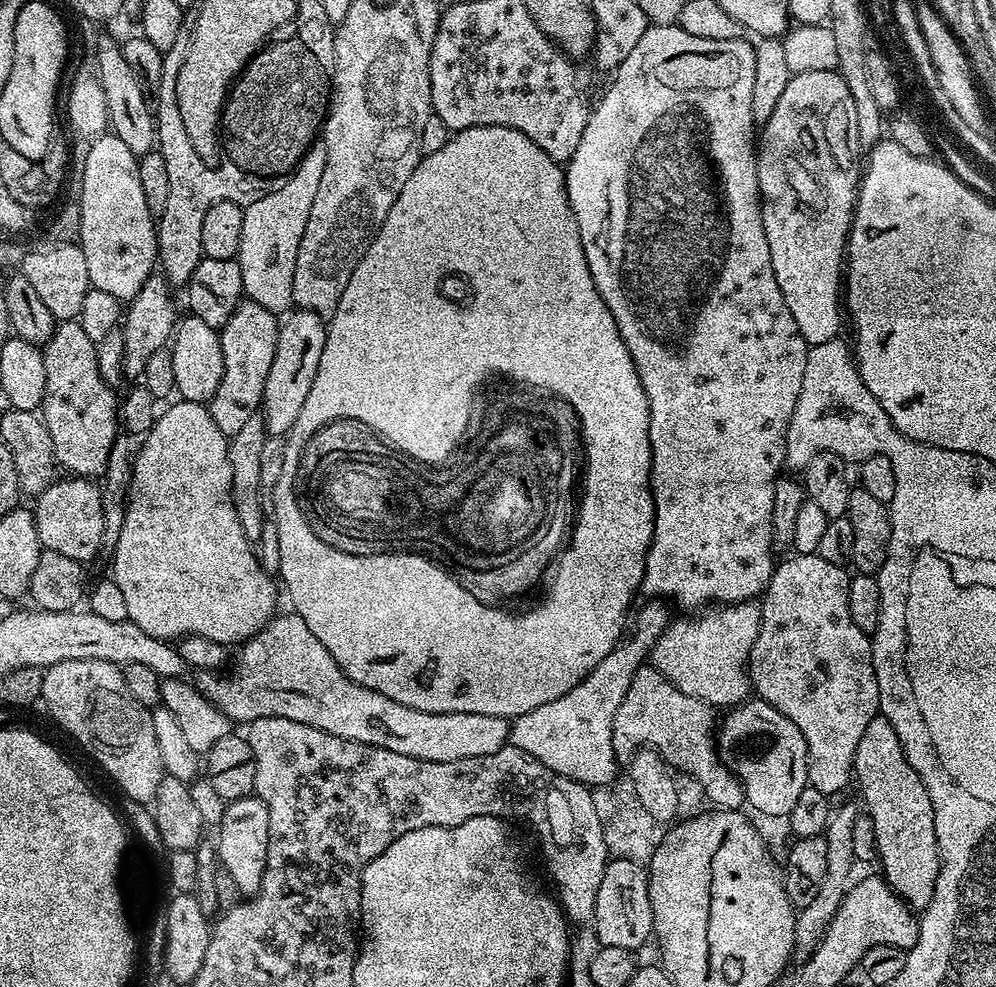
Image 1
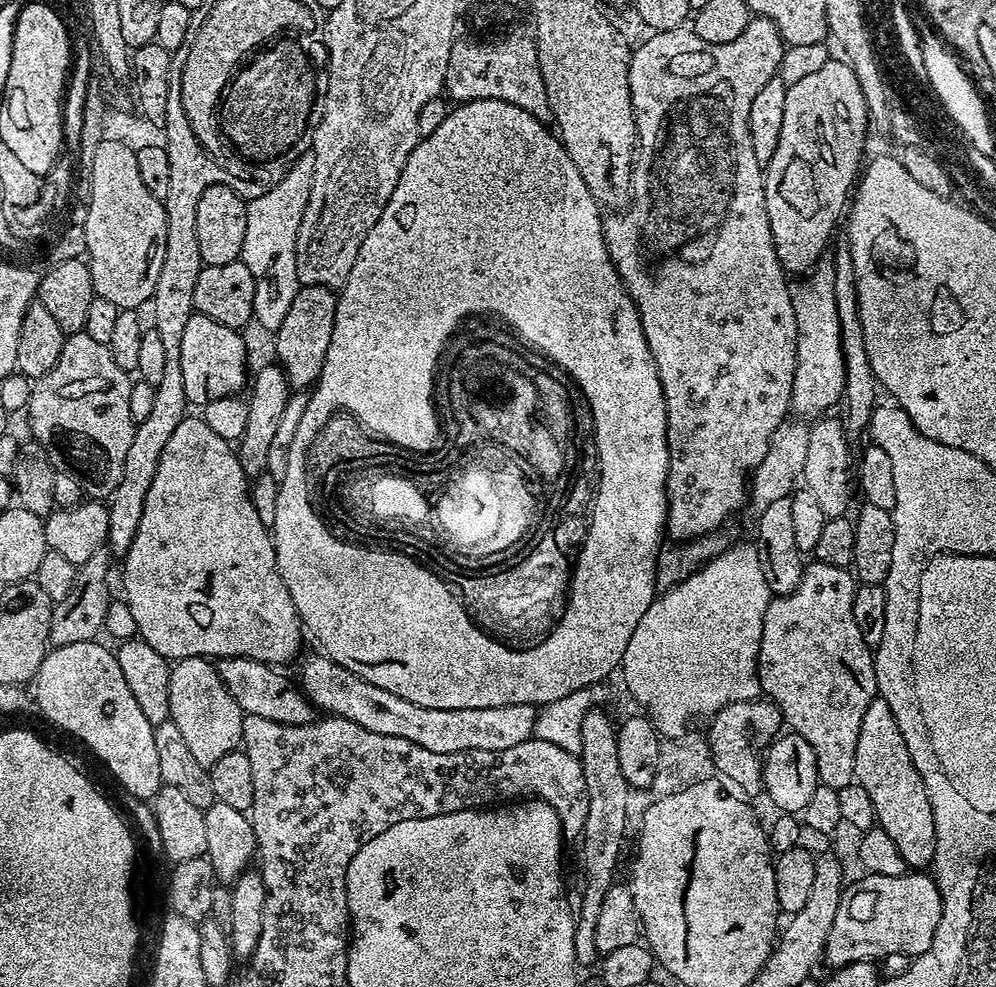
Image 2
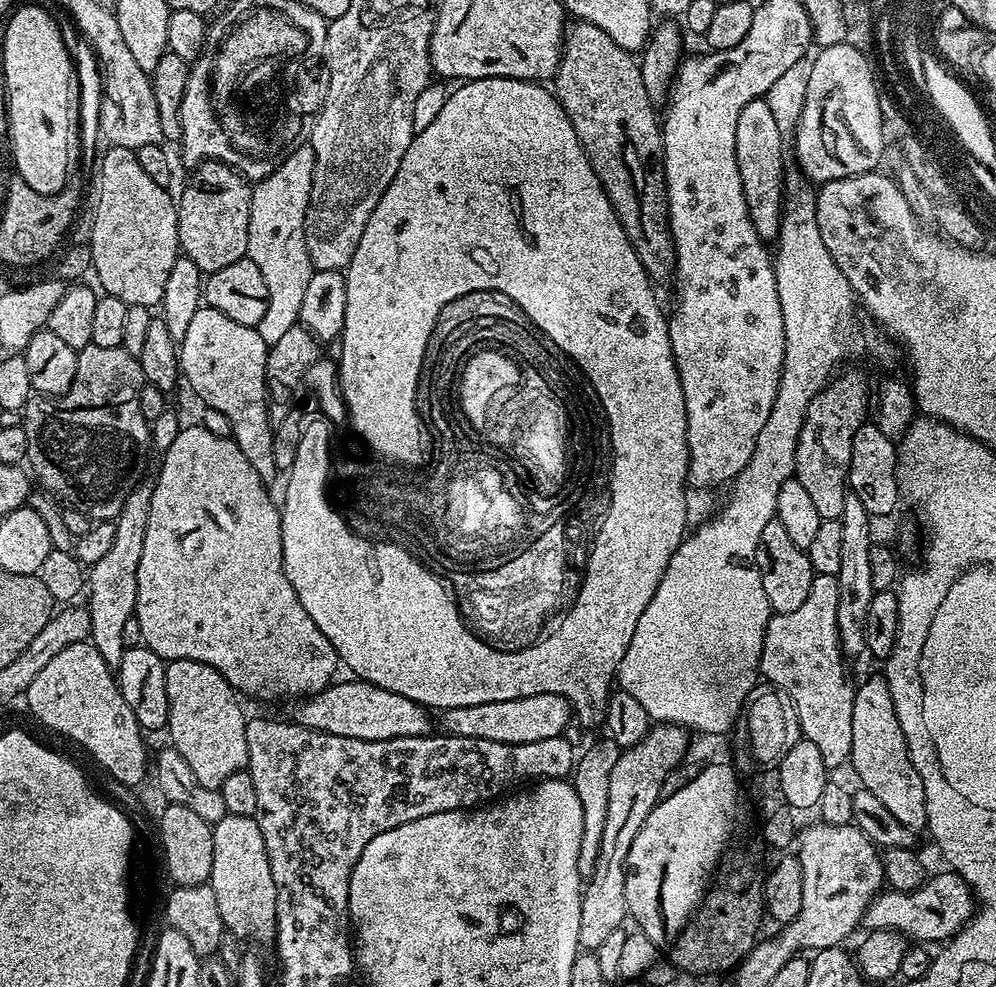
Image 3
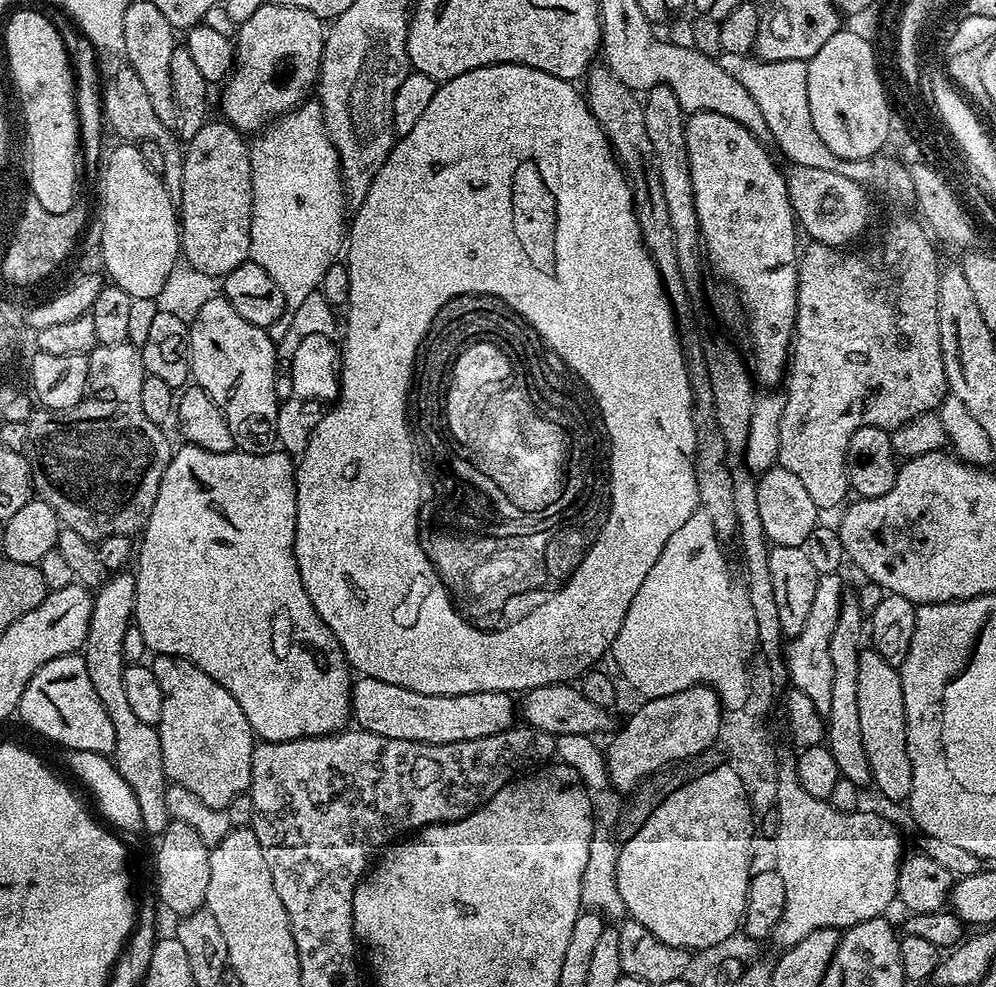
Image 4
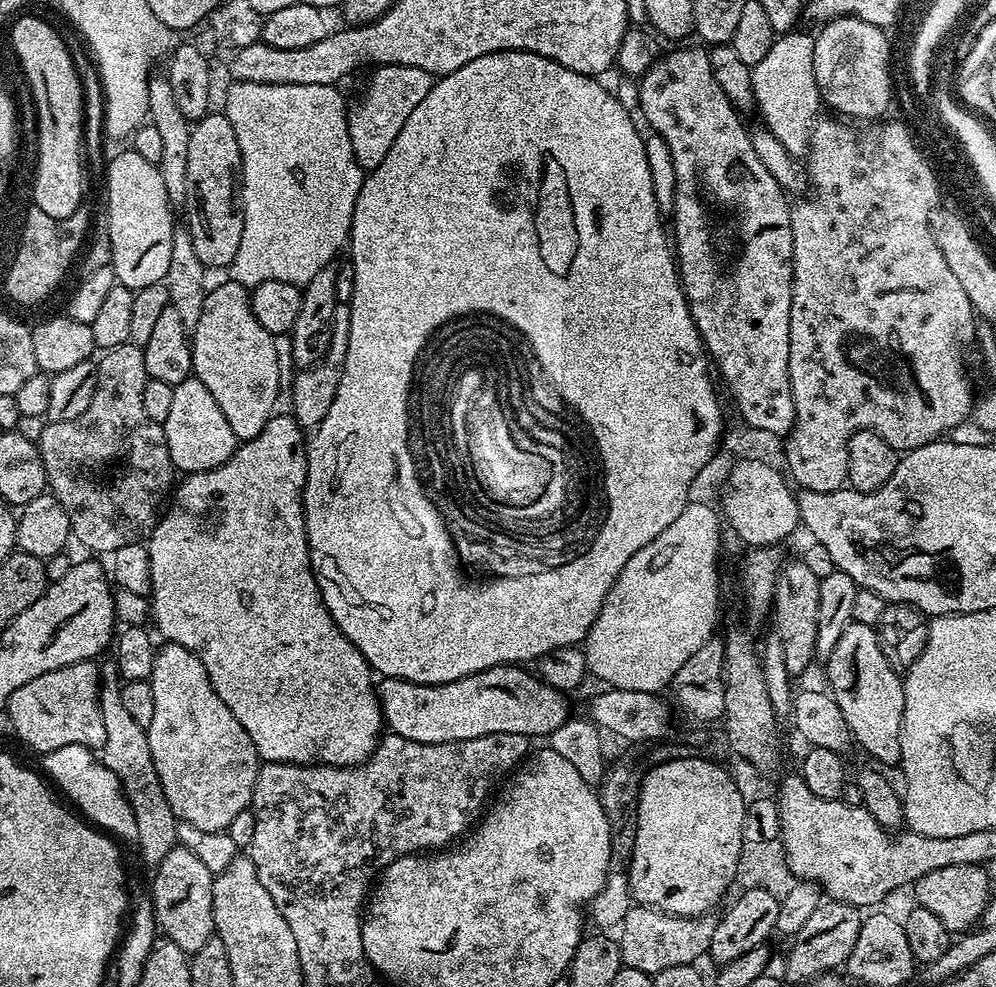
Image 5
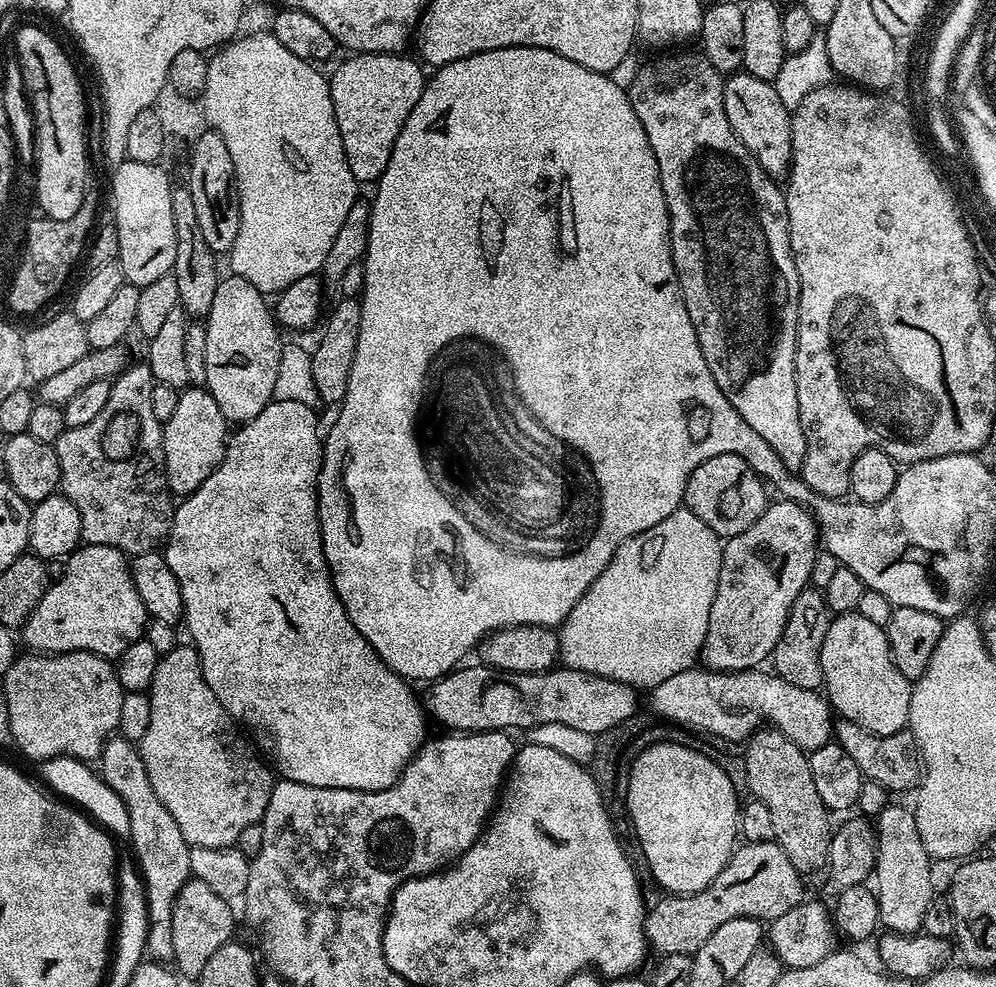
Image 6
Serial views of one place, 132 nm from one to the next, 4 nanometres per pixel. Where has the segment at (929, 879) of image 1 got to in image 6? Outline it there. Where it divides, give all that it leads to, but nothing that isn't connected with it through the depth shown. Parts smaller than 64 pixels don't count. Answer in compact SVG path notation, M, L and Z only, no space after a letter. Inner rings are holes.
M841 612L829 619L826 642L822 642L822 674L823 687L828 688L826 699L837 717L854 722L859 728L879 736L889 736L907 729L913 685L904 677L902 670L894 666L887 631L862 618L860 612Z

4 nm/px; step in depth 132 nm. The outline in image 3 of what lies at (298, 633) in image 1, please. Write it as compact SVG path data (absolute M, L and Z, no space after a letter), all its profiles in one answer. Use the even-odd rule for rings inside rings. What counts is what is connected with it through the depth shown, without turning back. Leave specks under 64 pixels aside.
M530 694L522 698L510 698L510 702L486 702L478 706L449 708L443 713L443 731L449 736L473 736L507 744L542 742L542 738L564 736L570 705L565 696L558 694Z

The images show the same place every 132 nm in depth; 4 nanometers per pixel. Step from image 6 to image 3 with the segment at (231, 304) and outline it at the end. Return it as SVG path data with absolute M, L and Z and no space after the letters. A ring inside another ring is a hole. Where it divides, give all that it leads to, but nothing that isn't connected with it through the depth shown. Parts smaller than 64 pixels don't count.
M202 306L194 314L190 327L186 329L186 338L178 341L178 355L183 379L188 379L192 392L201 400L201 405L226 414L232 427L231 439L235 440L238 450L246 454L246 462L258 470L265 482L272 482L278 475L274 462L274 442L272 434L274 426L268 417L268 387L266 386L266 358L268 357L269 341L260 337L259 327L242 326L242 322L234 322L234 318L226 318L213 308Z

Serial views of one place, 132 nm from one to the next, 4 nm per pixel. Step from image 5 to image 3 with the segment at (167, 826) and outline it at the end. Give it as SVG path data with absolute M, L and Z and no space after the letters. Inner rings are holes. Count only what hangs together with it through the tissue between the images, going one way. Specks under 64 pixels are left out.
M141 482L126 498L122 510L116 516L114 543L99 562L94 562L86 572L86 607L90 616L90 642L116 669L122 662L126 645L122 642L122 626L134 618L136 591L138 590L138 562L142 558L142 546L146 546L146 522L150 522L150 498L152 484Z

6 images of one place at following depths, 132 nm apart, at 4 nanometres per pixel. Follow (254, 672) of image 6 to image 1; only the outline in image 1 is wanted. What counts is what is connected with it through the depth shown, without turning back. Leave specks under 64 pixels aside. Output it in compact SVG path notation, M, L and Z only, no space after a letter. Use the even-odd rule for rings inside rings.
M177 399L175 403L169 403L167 405L169 408L165 412L163 409L157 415L154 426L149 430L147 436L143 437L140 451L137 452L136 460L132 463L132 481L130 482L128 500L125 506L122 534L119 535L116 548L110 552L110 558L112 558L110 576L111 579L116 581L116 585L122 589L128 619L137 624L142 630L146 630L146 634L169 642L179 641L182 636L201 636L225 646L239 646L245 640L259 634L266 627L269 620L277 615L277 581L268 576L266 570L260 565L260 557L253 541L246 538L246 534L242 530L242 522L238 522L238 514L234 514L228 437L222 434L222 430L218 430L218 426L214 426L214 418L208 413L204 404L195 404L182 399Z

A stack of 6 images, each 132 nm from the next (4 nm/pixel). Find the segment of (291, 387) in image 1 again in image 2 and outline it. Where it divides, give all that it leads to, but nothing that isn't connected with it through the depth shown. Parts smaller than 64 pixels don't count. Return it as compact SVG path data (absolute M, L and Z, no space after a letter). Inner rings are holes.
M301 286L298 294L294 294L294 303L282 322L282 326L274 333L276 340L276 356L281 368L284 369L289 385L296 390L311 389L320 378L320 371L326 362L326 350L330 346L330 334L334 334L334 314L336 313L337 293L326 286Z

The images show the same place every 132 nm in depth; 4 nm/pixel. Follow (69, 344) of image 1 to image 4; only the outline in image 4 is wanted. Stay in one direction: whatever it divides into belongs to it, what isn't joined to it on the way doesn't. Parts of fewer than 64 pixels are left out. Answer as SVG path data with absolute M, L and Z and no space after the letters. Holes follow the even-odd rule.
M97 344L88 357L88 389L84 392L84 397L74 406L65 412L52 412L49 408L40 408L33 411L32 417L28 419L28 442L26 455L28 465L32 467L32 486L35 495L44 500L56 511L57 518L63 527L82 534L82 538L98 542L102 538L110 538L112 534L122 534L123 536L135 537L143 529L145 522L150 518L150 510L154 510L154 502L158 498L158 486L162 474L166 474L166 466L172 461L173 445L168 445L168 440L164 437L165 429L159 424L150 422L142 410L142 382L146 375L142 354L140 350L132 344L119 344L118 346L106 346Z

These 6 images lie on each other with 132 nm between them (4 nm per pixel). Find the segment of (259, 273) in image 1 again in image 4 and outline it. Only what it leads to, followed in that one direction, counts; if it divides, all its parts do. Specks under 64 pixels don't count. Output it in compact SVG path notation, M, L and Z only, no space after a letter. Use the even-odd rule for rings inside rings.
M304 102L296 108L295 111L287 112L279 119L275 119L272 123L259 133L251 141L250 155L252 157L252 221L250 222L250 259L258 266L262 266L262 270L266 270L266 274L270 274L270 278L274 278L274 282L278 285L278 290L282 290L282 298L285 305L289 309L302 306L305 298L310 298L312 292L317 291L322 282L322 278L326 274L326 270L330 270L330 266L337 263L339 254L346 244L346 216L344 220L344 204L346 205L346 197L344 194L344 181L340 178L340 155L334 150L334 146L328 137L328 131L324 125L324 115L320 109L319 103Z

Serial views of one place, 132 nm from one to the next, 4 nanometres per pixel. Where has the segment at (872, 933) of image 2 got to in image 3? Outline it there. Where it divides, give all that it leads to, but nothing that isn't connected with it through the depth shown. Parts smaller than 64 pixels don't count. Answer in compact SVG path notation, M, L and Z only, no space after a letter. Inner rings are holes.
M943 870L937 876L929 875L920 888L912 892L881 891L870 902L862 924L865 929L895 928L916 942L940 940L947 942L961 932L972 919L978 901L972 887L957 872Z

